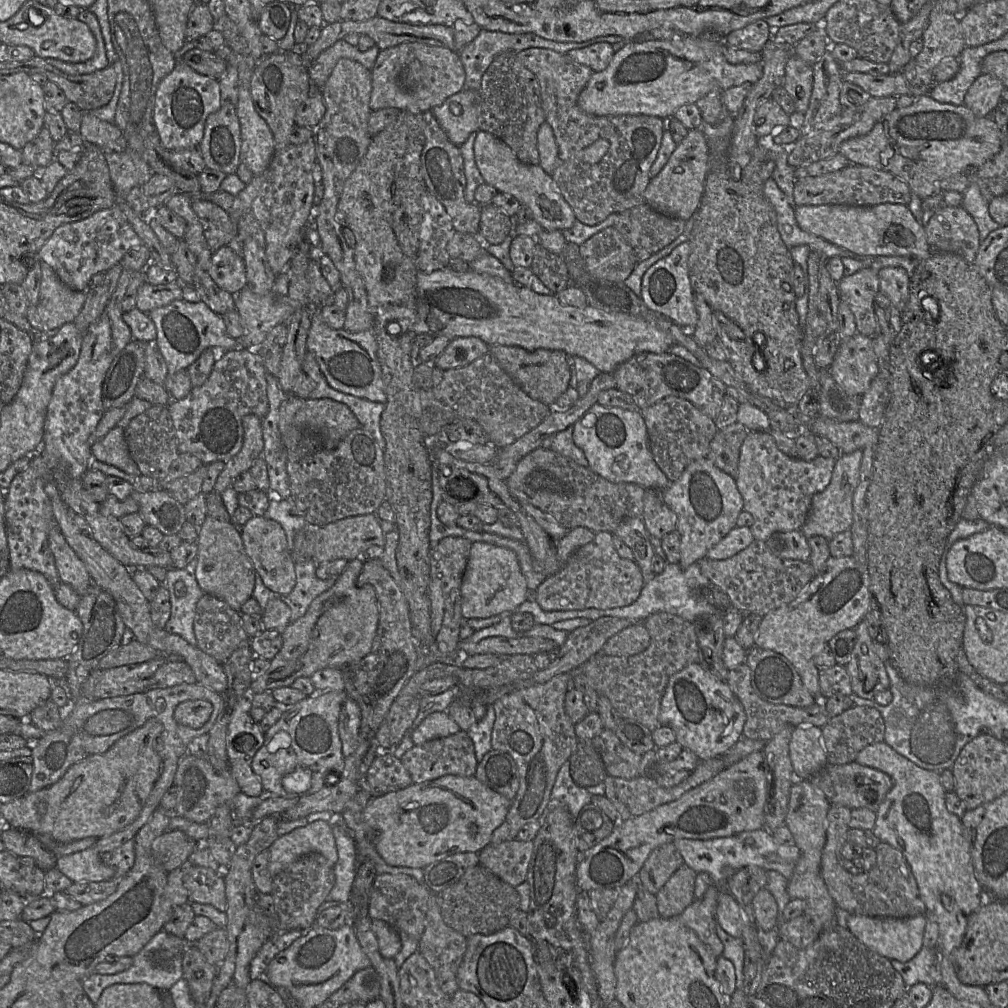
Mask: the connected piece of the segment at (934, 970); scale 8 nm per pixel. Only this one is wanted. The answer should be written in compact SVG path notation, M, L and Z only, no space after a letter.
M922 947L909 961L890 960L892 967L902 976L909 988L914 984L923 983L930 987L942 981L941 952L936 949Z

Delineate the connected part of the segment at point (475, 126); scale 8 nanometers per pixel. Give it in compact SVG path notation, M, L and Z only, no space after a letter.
M464 88L448 97L443 104L434 107L431 112L449 140L459 147L472 132L480 130L481 104L480 91Z

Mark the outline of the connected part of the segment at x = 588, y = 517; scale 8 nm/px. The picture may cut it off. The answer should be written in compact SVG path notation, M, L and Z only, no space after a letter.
M542 447L519 460L506 483L510 495L518 502L527 502L535 506L569 530L585 527L595 533L613 533L623 520L641 517L643 514L646 490L642 486L610 482L589 468Z

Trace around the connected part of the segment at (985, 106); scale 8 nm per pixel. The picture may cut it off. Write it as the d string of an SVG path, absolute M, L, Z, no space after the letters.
M981 73L969 87L964 105L977 117L992 116L992 112L1002 100L1004 84L990 74Z

